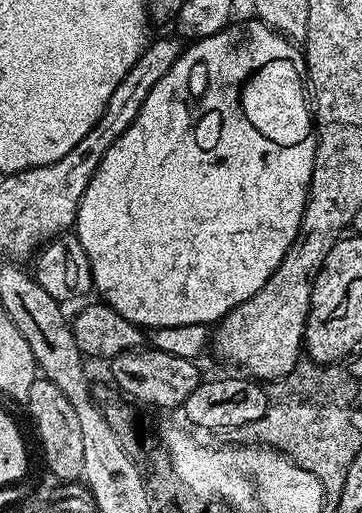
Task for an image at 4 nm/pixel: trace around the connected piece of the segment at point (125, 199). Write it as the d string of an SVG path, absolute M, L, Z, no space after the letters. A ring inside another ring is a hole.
M251 19L252 21L240 21L229 23L222 31L218 31L209 37L201 37L193 40L192 45L183 50L180 58L172 64L170 71L166 71L166 75L162 75L162 79L158 79L158 83L154 83L152 89L160 89L160 101L152 101L150 95L146 95L146 103L142 103L142 111L138 115L138 119L134 119L134 123L130 123L130 127L118 139L118 143L114 143L114 147L110 147L110 151L106 151L106 155L102 159L102 163L98 167L98 171L94 171L94 175L90 179L90 183L86 187L86 191L82 195L82 203L76 212L76 224L74 226L74 236L80 240L82 247L86 251L86 255L90 259L90 267L92 268L92 283L95 292L101 293L103 304L109 305L114 311L118 311L118 315L122 315L122 319L126 319L130 323L143 327L145 330L161 329L162 327L182 327L183 325L206 325L211 326L213 323L219 323L223 317L228 314L234 307L238 307L242 303L246 303L246 299L250 299L250 295L254 295L266 283L266 279L270 279L270 275L274 275L274 271L278 267L278 263L282 263L282 259L286 255L286 251L290 251L290 247L294 243L294 239L300 230L302 223L302 215L304 208L308 202L308 188L310 187L310 179L314 171L314 159L316 158L316 134L314 132L314 113L310 108L310 97L306 92L306 81L302 74L305 72L303 52L293 42L289 41L280 33L276 33L268 25L259 19ZM164 97L168 97L168 101L172 101L172 109L164 109Z

